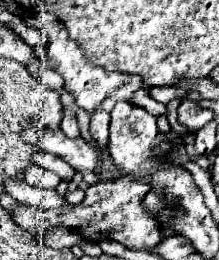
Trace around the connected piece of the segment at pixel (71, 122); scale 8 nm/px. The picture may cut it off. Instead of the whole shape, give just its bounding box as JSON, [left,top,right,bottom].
[61,109,79,137]

